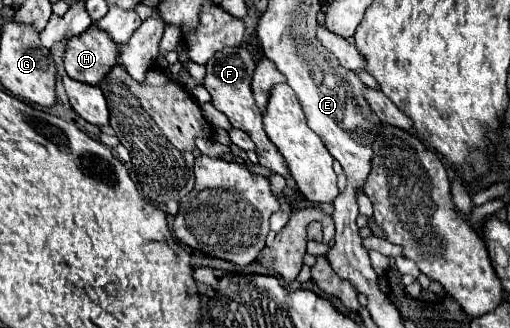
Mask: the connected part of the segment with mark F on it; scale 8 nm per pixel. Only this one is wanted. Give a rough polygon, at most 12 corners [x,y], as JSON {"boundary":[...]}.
{"boundary":[[224,48],[204,86],[234,128],[256,144],[258,164],[290,178],[284,156],[262,128],[252,96],[256,62]]}

